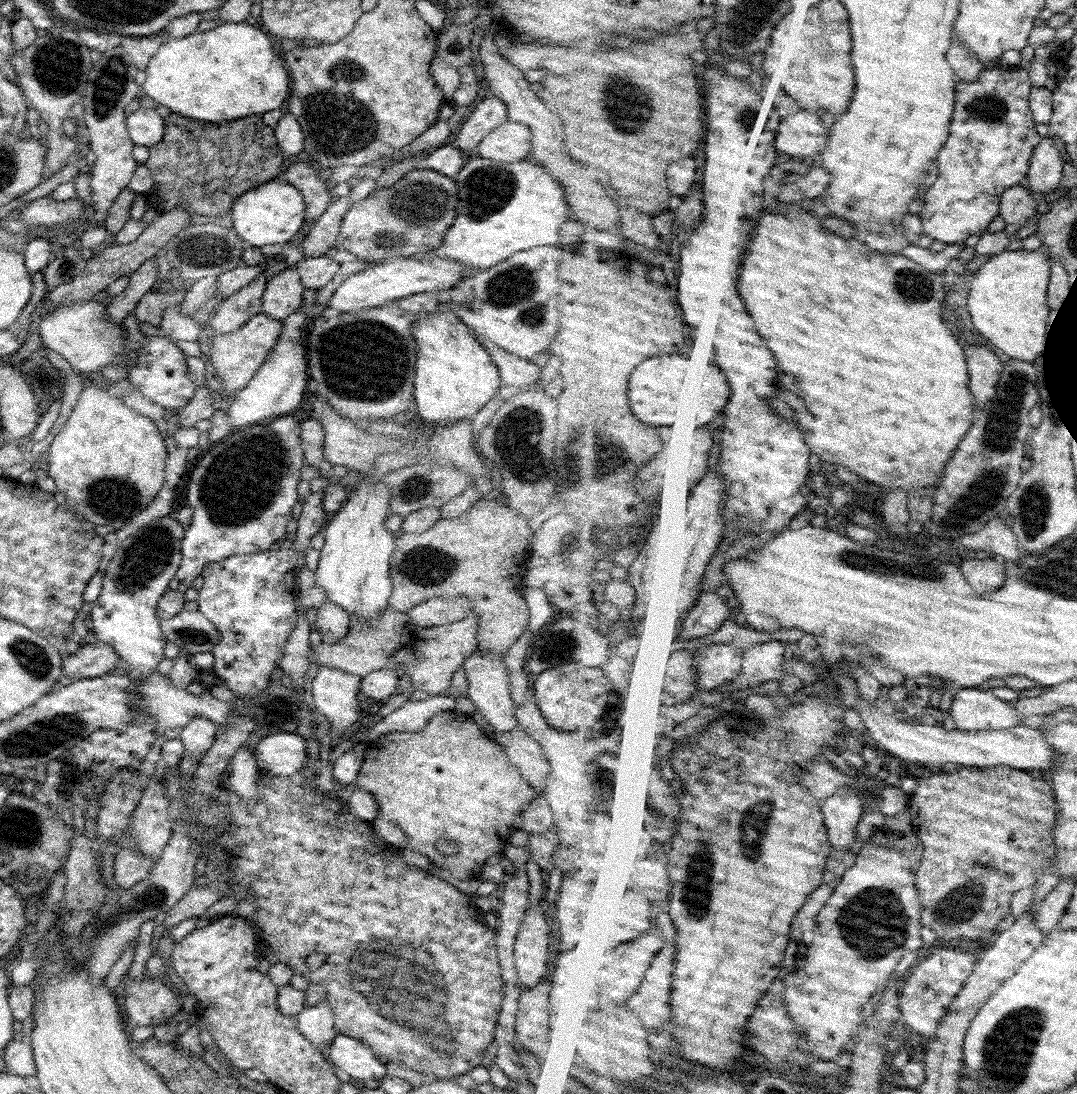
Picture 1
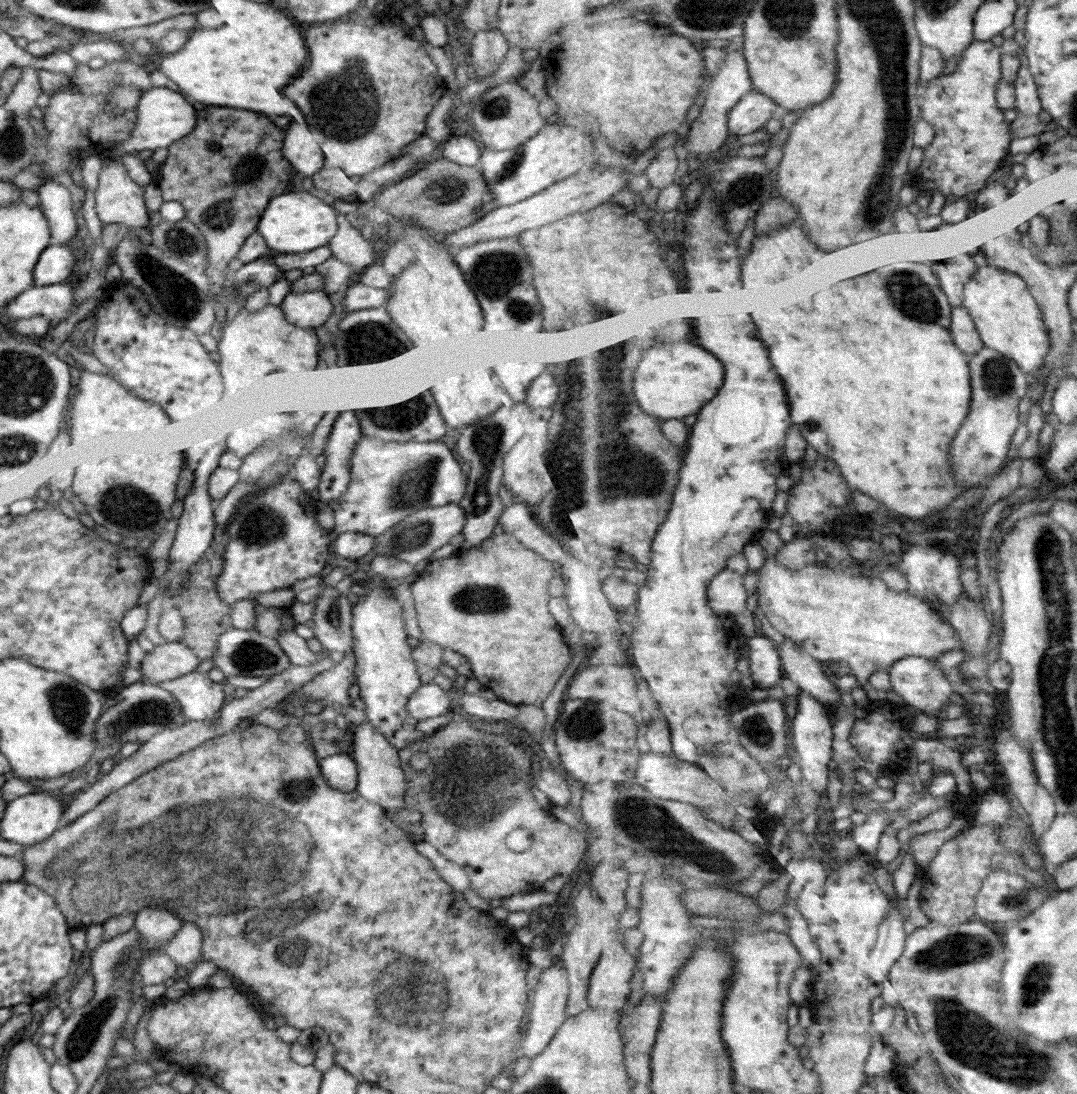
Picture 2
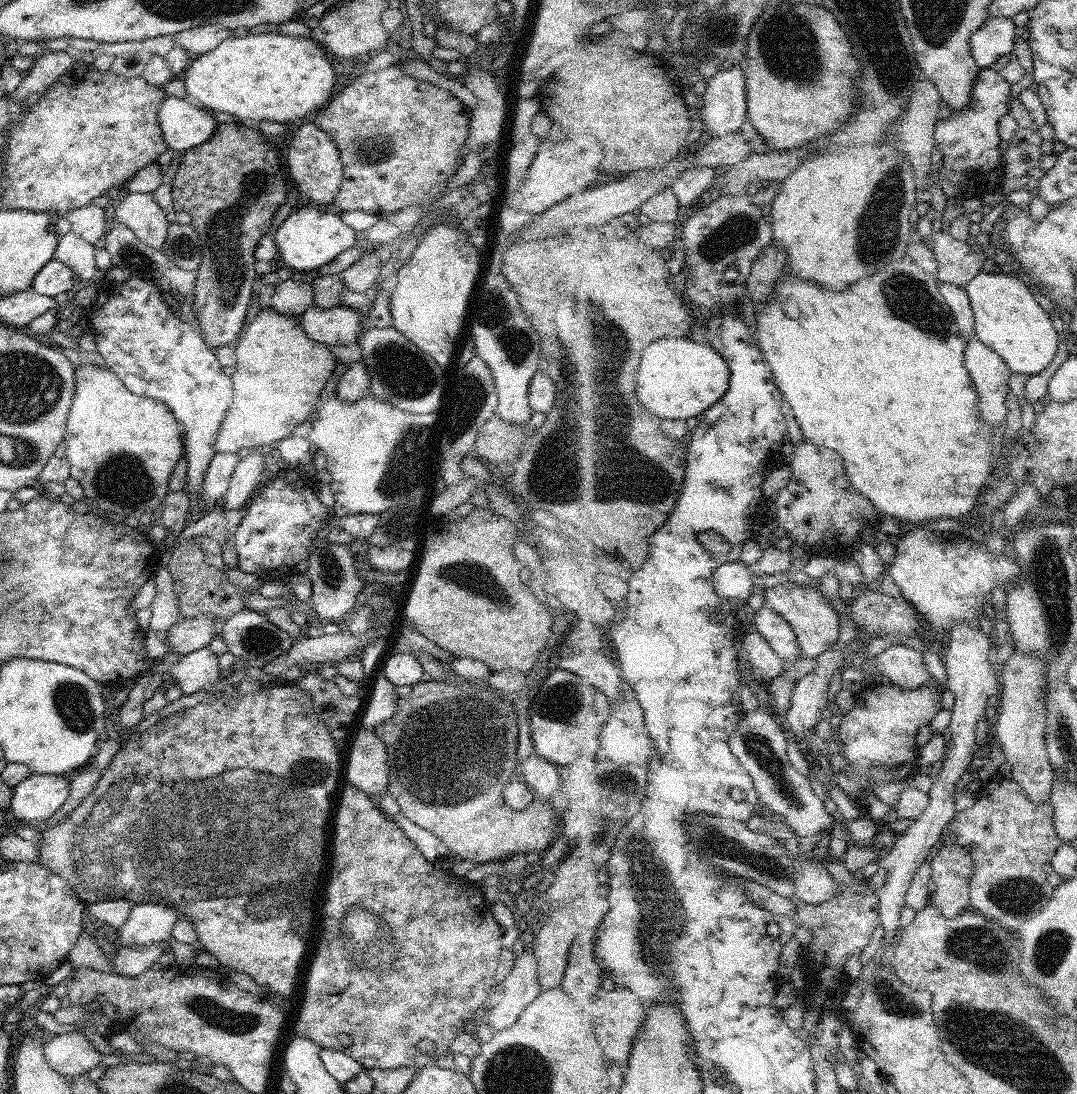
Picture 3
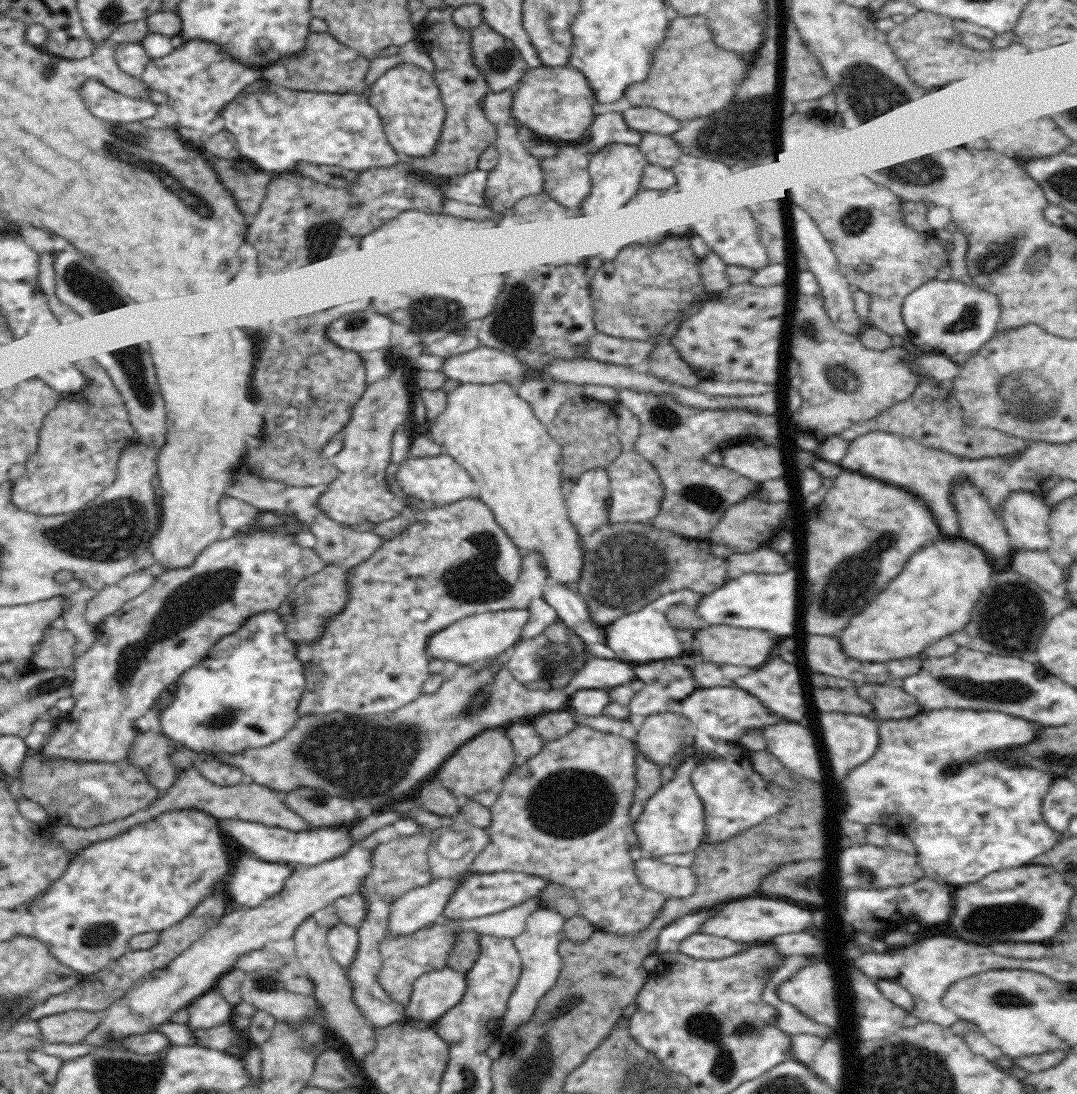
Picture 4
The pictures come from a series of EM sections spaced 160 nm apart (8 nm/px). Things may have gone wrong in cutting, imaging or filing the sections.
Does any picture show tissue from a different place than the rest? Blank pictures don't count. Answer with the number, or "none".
4

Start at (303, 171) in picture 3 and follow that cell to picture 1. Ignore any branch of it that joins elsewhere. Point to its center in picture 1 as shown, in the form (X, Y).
(288, 133)

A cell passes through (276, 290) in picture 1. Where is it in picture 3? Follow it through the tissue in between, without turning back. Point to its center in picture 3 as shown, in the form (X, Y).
(338, 326)

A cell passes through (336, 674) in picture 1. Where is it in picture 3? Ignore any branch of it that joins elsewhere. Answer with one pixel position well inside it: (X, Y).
(359, 758)

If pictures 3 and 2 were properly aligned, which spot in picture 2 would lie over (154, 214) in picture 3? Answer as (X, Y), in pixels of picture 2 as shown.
(147, 204)

